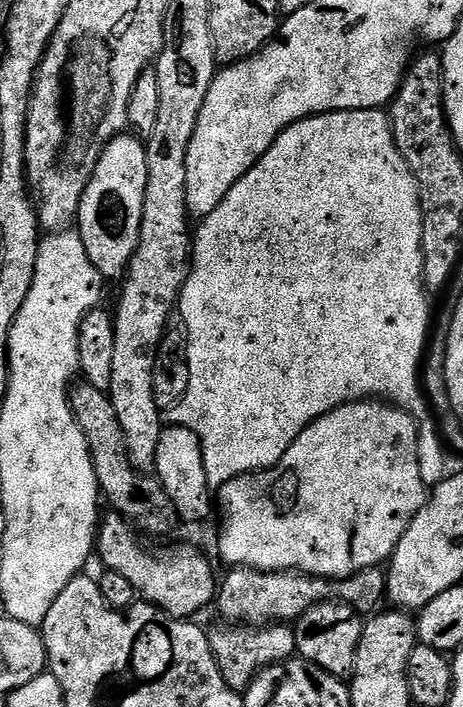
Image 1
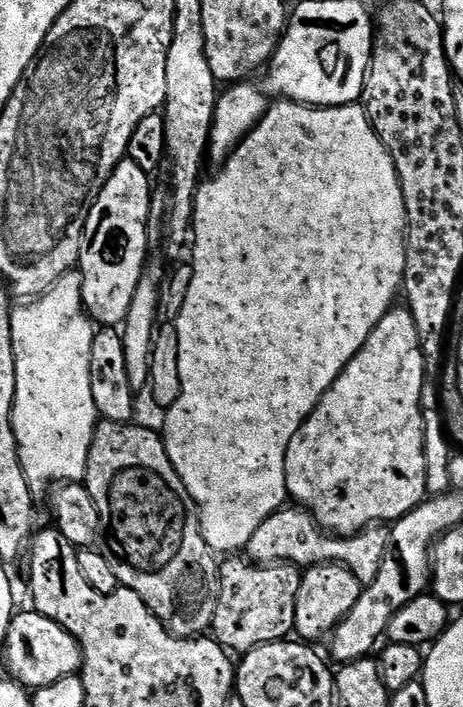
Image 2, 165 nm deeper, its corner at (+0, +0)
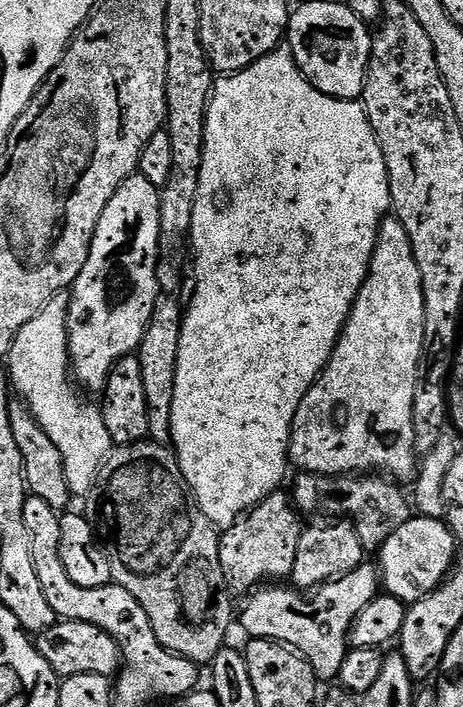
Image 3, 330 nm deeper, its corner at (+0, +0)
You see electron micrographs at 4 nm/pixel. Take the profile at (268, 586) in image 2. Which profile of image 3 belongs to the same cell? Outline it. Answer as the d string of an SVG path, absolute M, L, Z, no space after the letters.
M277 490L258 506L245 512L240 519L219 533L220 565L247 590L255 589L265 582L280 582L291 577L294 558L298 558L298 542L302 531L301 513L287 491Z

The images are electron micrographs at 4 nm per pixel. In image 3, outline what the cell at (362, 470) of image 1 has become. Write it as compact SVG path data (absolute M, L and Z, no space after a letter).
M395 218L385 219L380 225L380 237L376 239L376 248L372 252L372 261L366 282L354 302L352 312L344 324L340 341L336 343L330 362L320 371L320 376L312 383L308 393L302 398L302 406L298 406L298 414L294 414L292 440L288 443L288 455L293 465L297 464L300 472L317 472L320 476L342 476L345 474L383 474L397 481L411 481L418 472L418 453L414 442L414 386L418 382L418 366L422 358L422 342L424 341L424 291L422 290L422 274L418 270L418 262L414 258L414 250L410 246L410 238L404 227Z

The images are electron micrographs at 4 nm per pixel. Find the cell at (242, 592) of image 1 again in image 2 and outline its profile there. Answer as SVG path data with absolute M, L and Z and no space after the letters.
M285 506L254 530L254 538L250 538L246 552L261 566L295 564L299 569L307 570L315 564L340 564L358 578L360 585L367 586L378 578L378 570L382 570L388 553L389 535L389 529L384 526L363 528L353 536L329 534L313 520L311 512L300 506Z

